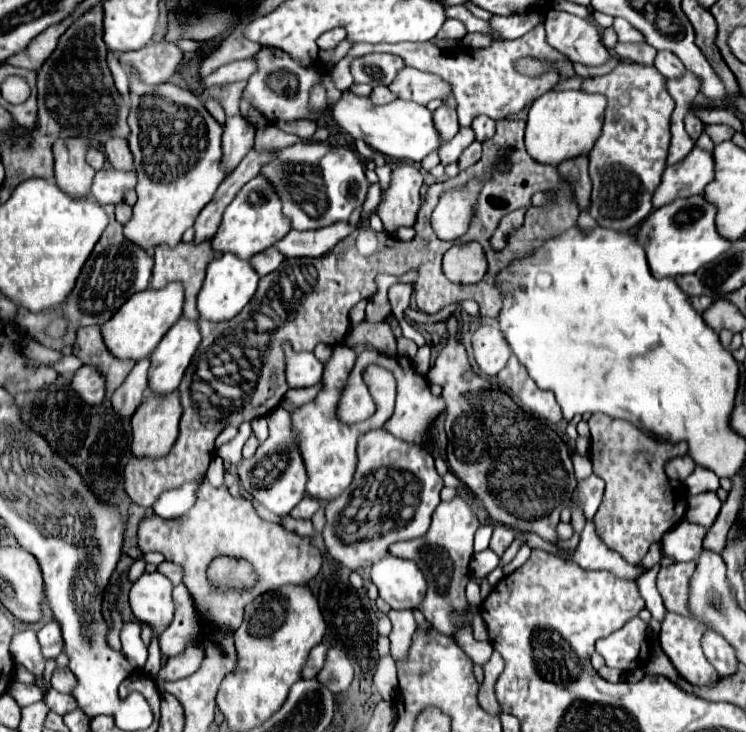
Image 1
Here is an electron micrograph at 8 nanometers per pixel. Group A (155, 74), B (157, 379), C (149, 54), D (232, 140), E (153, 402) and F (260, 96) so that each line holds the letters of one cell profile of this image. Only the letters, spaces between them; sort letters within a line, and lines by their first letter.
A C
B
D
E
F

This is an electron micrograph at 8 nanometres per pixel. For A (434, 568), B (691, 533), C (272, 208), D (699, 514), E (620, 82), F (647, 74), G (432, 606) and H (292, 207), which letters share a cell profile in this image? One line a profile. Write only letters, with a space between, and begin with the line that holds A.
A G
B
C
D
E F
H

